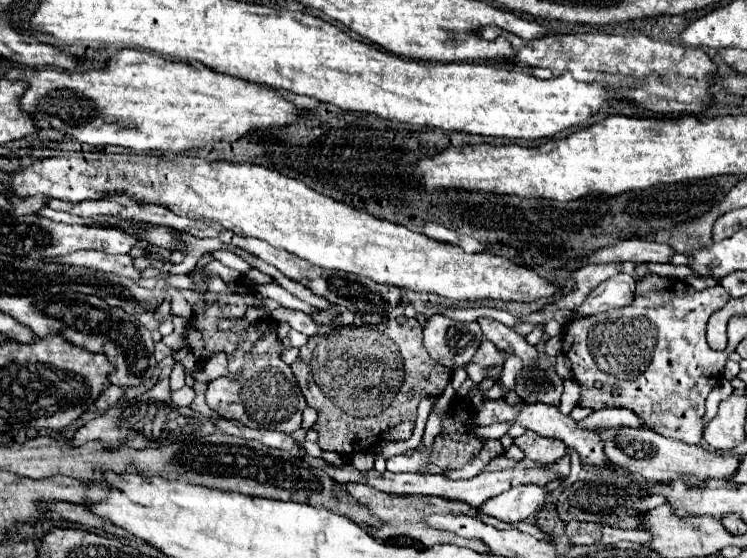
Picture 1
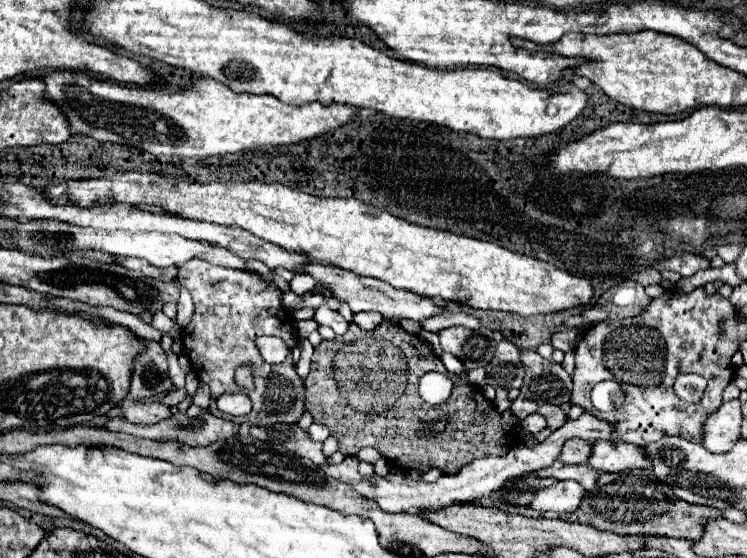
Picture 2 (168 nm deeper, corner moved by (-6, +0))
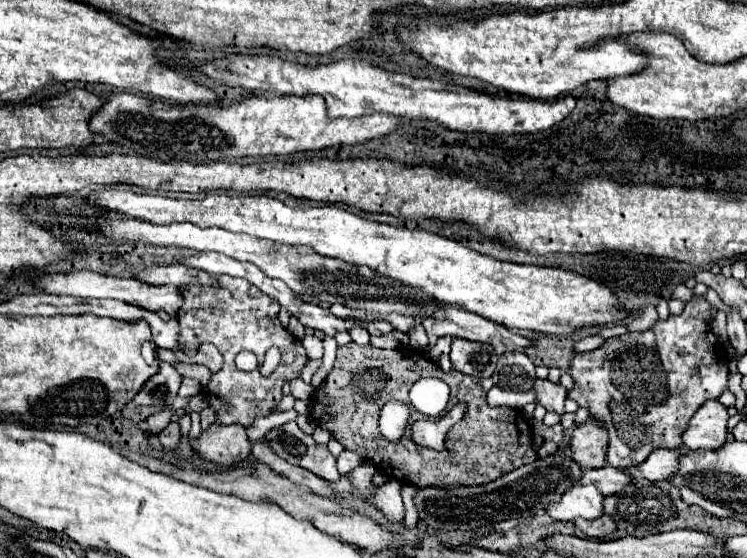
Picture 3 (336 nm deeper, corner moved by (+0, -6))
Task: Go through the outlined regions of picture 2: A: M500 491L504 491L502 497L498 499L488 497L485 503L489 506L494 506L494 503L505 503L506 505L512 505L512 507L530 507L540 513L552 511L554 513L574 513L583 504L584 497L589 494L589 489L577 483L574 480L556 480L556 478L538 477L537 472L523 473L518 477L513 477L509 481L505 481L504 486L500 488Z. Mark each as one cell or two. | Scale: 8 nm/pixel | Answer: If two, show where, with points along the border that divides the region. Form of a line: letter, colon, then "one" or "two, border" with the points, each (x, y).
A: two, border (557, 481), (550, 486), (536, 490), (532, 494), (529, 506)

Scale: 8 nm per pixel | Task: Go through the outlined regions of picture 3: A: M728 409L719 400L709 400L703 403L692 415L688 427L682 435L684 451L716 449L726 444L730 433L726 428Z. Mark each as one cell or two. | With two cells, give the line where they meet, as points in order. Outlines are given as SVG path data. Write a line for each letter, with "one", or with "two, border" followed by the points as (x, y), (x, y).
A: one

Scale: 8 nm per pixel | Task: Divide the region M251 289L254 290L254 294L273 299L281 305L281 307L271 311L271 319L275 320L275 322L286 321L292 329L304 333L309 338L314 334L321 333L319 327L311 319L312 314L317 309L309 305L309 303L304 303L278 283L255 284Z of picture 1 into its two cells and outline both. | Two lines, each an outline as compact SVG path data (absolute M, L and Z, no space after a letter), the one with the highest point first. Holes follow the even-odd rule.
M264 283L260 285L253 285L251 289L254 290L254 294L259 295L260 297L273 299L277 301L282 307L297 309L306 313L307 315L314 314L316 312L316 308L309 305L309 303L304 303L301 299L298 299L292 293L289 293L281 287L278 283Z
M278 307L271 311L271 319L275 320L275 322L286 321L292 329L295 329L299 333L304 333L309 338L314 334L321 333L319 327L311 319L311 315L307 315L297 309Z

